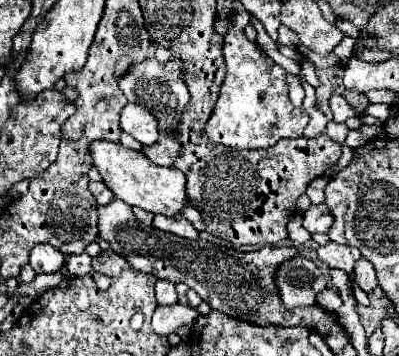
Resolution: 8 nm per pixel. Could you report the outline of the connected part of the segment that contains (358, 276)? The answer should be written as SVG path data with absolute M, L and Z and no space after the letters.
M359 259L355 265L355 283L365 291L371 293L377 287L377 277L375 277L375 269L367 259Z

